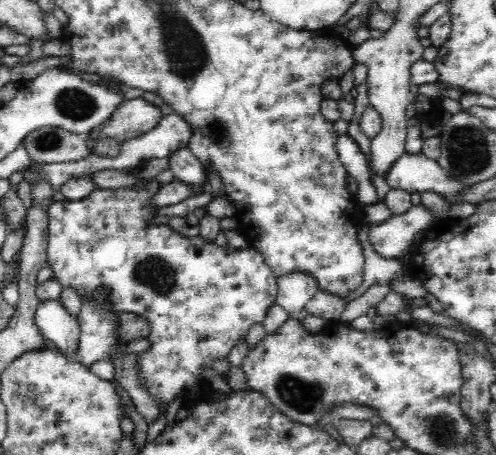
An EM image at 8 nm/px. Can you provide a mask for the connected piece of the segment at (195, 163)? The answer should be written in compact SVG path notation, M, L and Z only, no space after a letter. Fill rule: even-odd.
M187 146L179 148L176 152L170 152L166 158L168 169L172 170L177 182L187 184L190 188L196 188L198 184L204 186L206 180L204 167Z

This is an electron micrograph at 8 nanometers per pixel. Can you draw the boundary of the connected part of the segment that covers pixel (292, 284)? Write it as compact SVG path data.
M288 274L278 279L277 304L288 315L306 308L306 304L319 292L317 283L308 274Z

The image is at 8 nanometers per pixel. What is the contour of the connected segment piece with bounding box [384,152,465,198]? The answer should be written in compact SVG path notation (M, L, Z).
M405 152L394 160L394 164L384 172L384 179L390 189L400 189L410 194L432 190L442 196L454 196L464 190L462 183L446 175L437 160L427 158L422 153Z

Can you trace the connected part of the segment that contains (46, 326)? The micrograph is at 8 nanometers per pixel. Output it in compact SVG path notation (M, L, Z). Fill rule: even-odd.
M46 301L36 310L35 324L41 334L54 342L58 353L76 361L79 347L79 322L61 306L60 301Z

